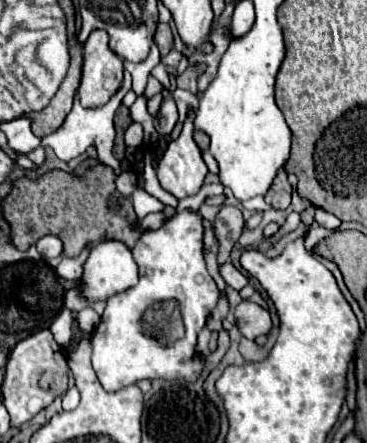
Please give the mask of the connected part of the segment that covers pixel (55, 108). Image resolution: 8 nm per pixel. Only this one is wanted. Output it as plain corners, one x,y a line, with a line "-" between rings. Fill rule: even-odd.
71,54
69,72
67,72
59,92
51,100
51,104
41,112
29,114
31,120
37,122
45,132
55,132
63,124
65,116
69,114
69,110
73,106
73,96
81,82
81,66
83,66
83,54

